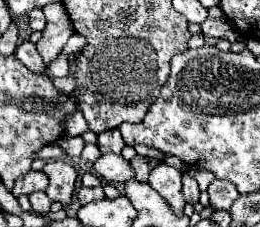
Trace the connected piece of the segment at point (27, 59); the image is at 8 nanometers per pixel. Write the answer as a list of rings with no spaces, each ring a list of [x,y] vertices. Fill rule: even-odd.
[[[22,41],[16,49],[16,57],[22,65],[26,65],[30,71],[34,73],[42,73],[44,71],[44,63],[40,59],[40,53],[36,51],[36,45],[32,41]]]

